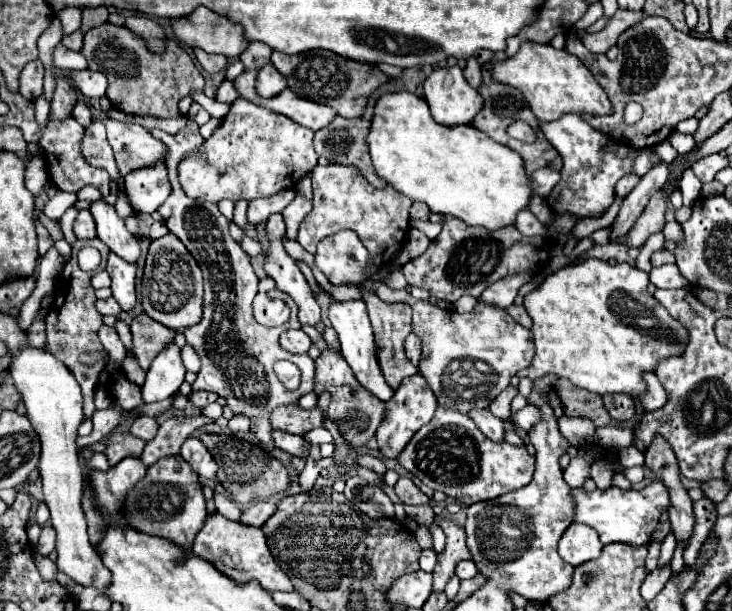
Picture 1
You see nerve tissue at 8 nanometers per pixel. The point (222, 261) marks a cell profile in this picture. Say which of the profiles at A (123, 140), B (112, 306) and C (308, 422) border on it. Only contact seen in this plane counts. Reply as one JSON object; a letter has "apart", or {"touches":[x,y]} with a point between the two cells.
{"A":{"touches":[162,143]},"B":"apart","C":{"touches":[278,408]}}

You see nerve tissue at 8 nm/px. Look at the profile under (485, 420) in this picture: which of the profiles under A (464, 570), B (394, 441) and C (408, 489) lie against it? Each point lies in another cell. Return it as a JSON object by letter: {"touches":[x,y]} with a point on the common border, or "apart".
{"A":"apart","B":"apart","C":"apart"}

